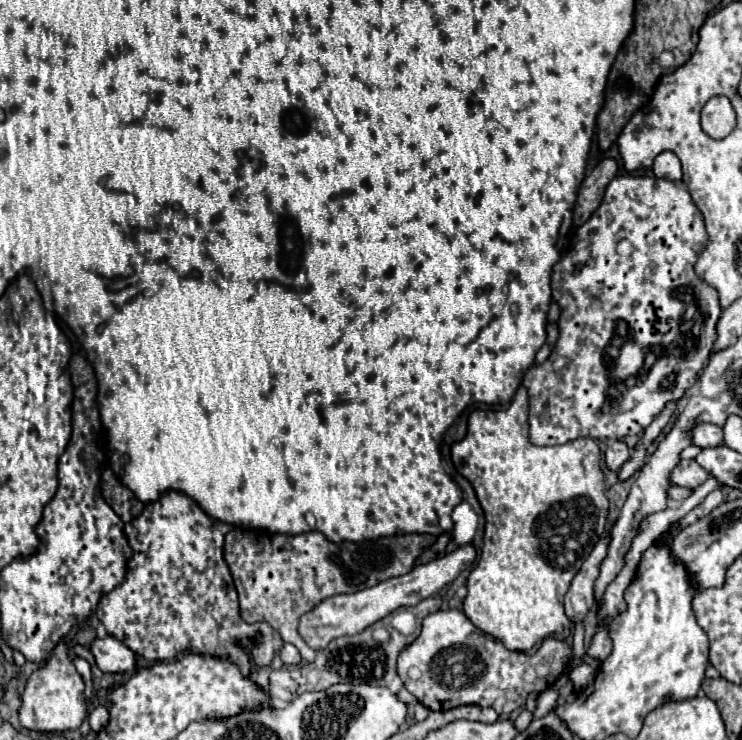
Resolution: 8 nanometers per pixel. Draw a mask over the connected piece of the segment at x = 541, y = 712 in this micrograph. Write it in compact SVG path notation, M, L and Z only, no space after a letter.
M548 688L546 692L542 692L538 696L538 704L536 704L534 712L532 712L532 718L536 720L536 718L544 718L546 714L550 714L554 710L554 706L556 706L556 700L558 700L558 690L556 688Z

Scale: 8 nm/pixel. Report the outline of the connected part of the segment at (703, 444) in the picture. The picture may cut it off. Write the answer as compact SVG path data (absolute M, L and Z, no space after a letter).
M698 424L692 432L692 442L700 448L710 448L710 446L722 446L724 444L724 434L720 426L714 424Z

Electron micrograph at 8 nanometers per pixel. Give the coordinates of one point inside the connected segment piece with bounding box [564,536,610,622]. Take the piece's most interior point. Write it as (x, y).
(580, 598)

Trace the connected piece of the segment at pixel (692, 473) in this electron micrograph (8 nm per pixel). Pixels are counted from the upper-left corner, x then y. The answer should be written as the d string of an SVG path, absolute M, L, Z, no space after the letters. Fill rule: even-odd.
M682 460L672 472L672 484L678 484L688 490L696 490L708 480L708 474L696 464L696 460Z

